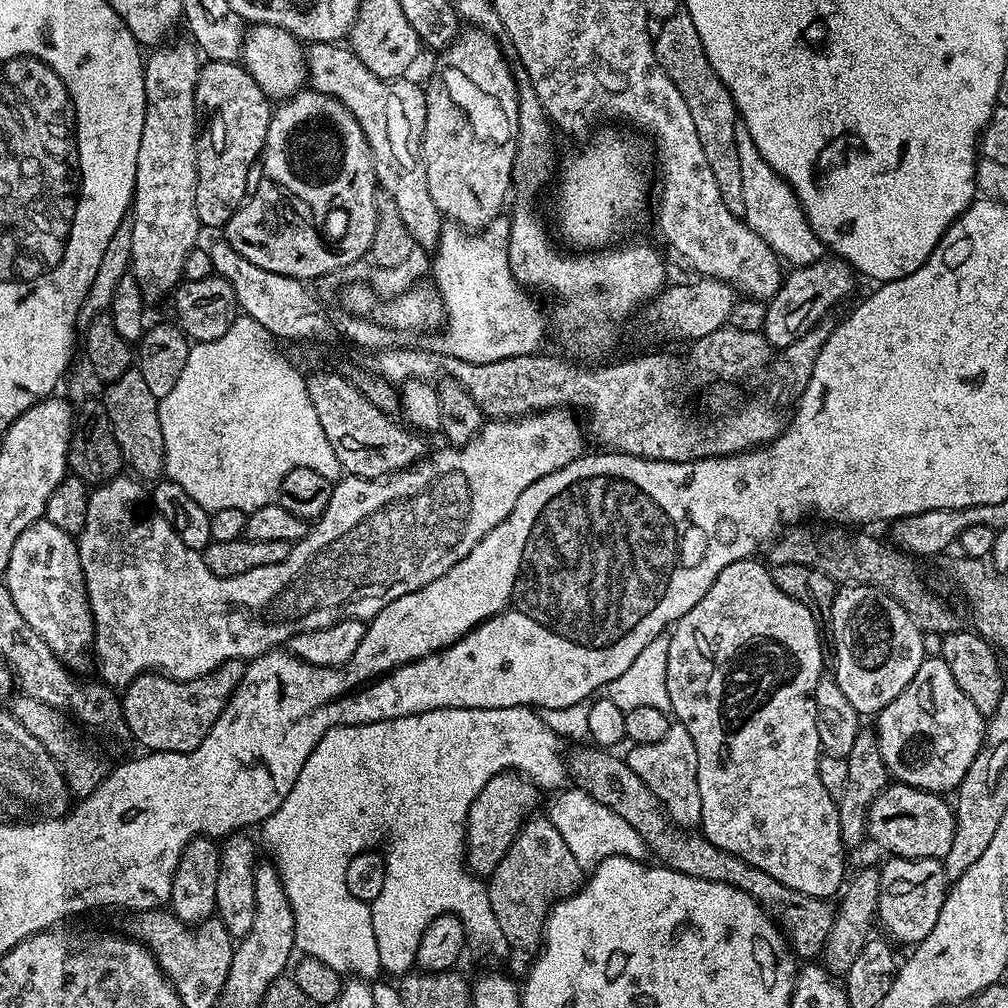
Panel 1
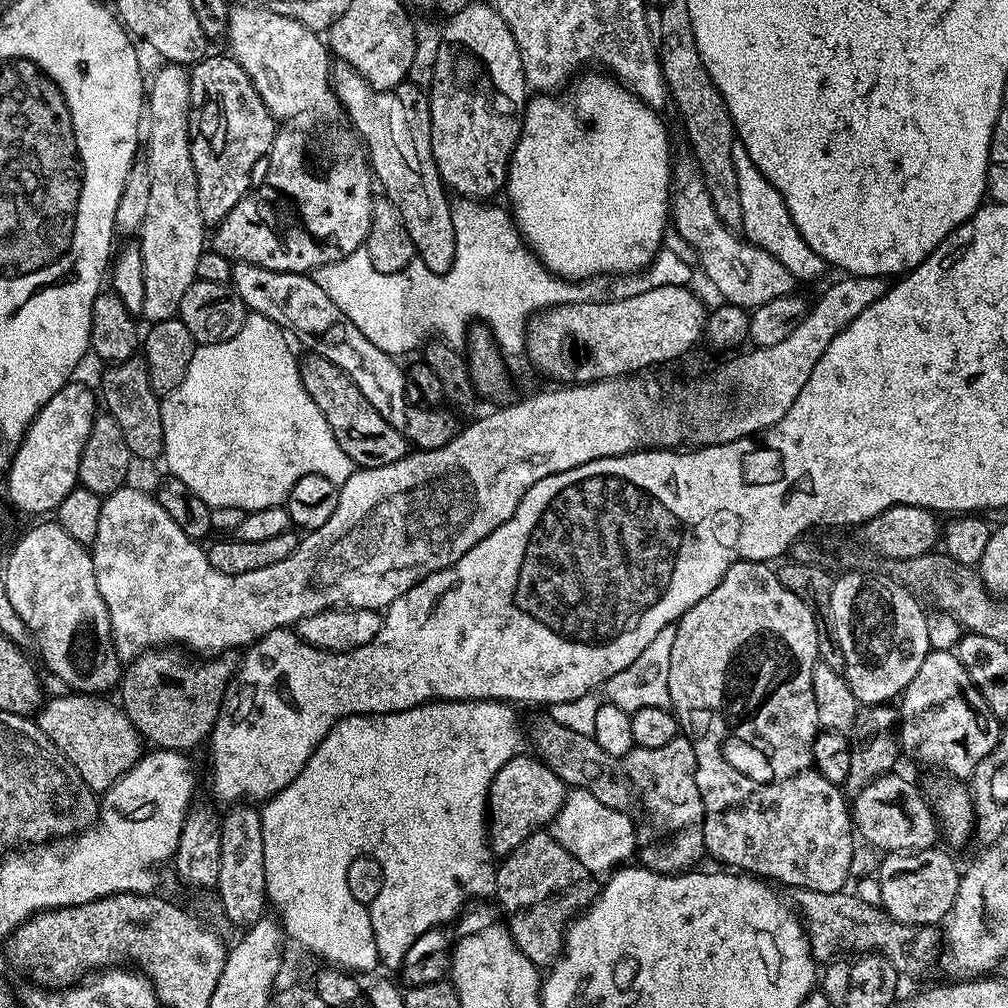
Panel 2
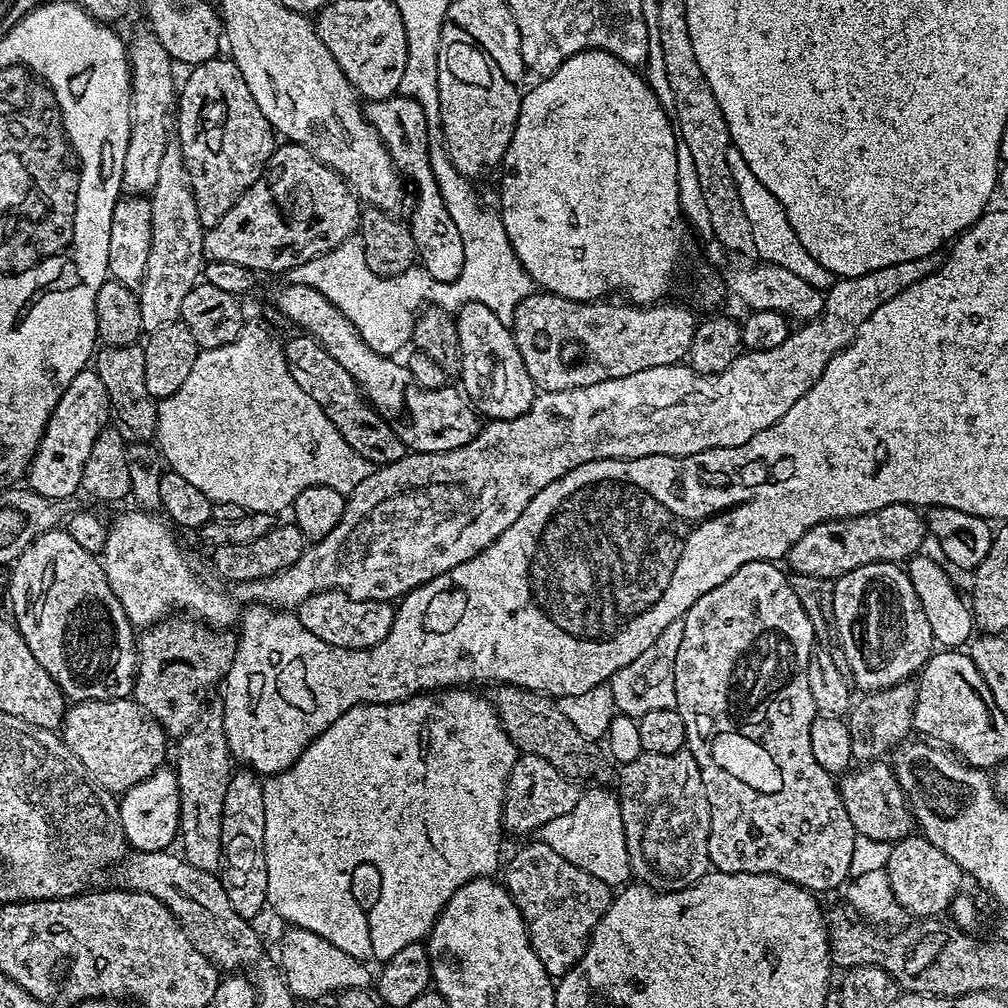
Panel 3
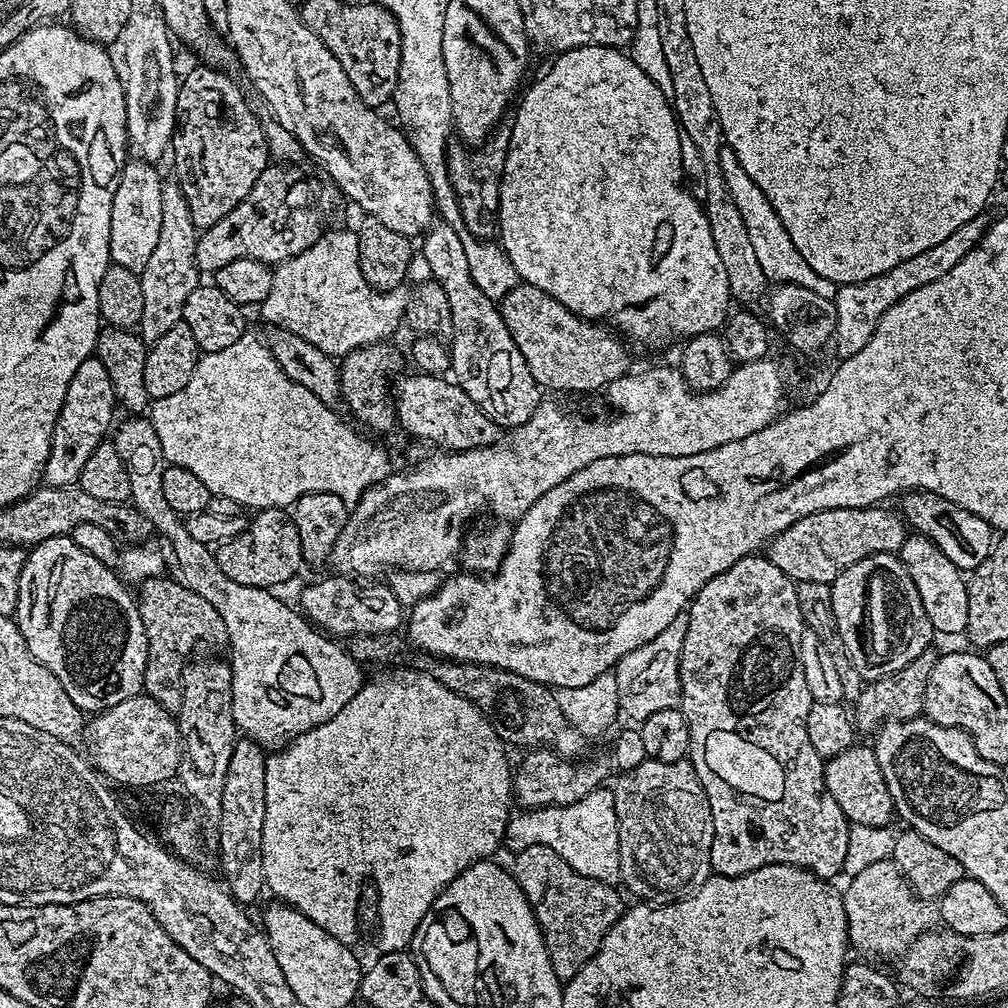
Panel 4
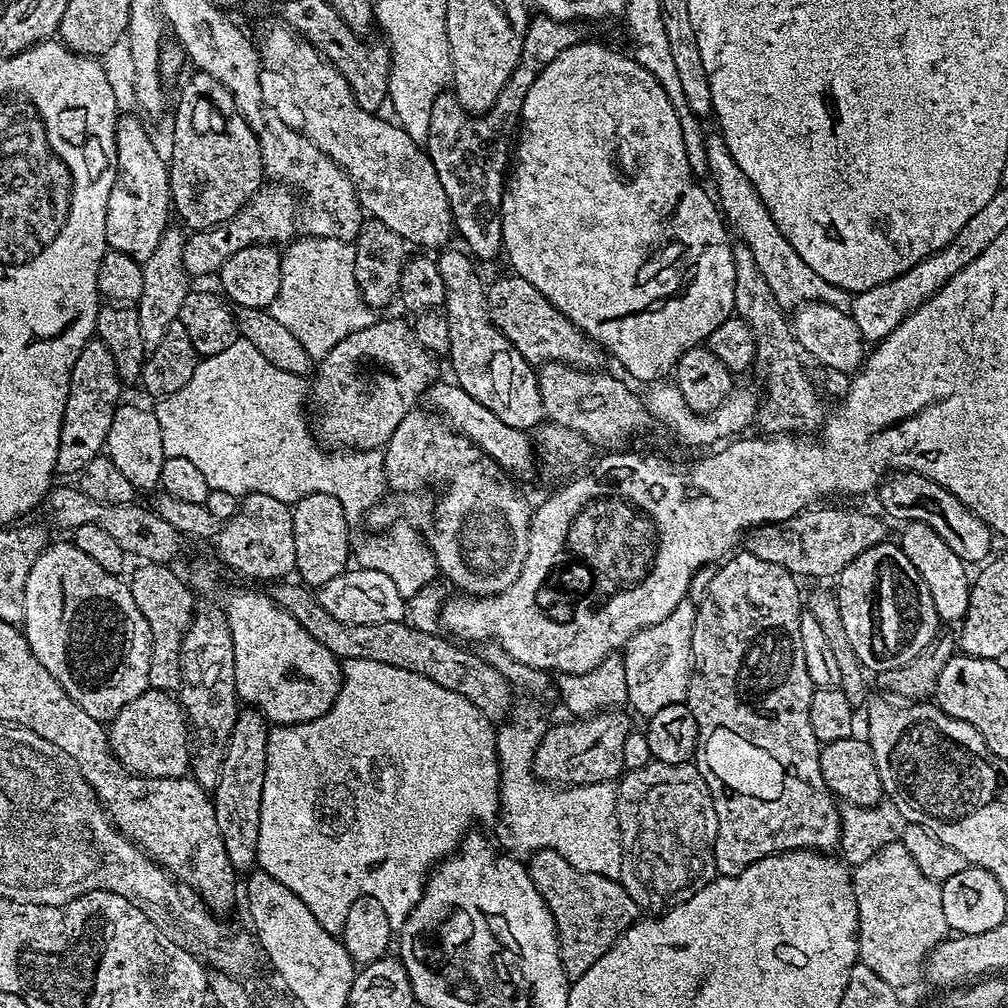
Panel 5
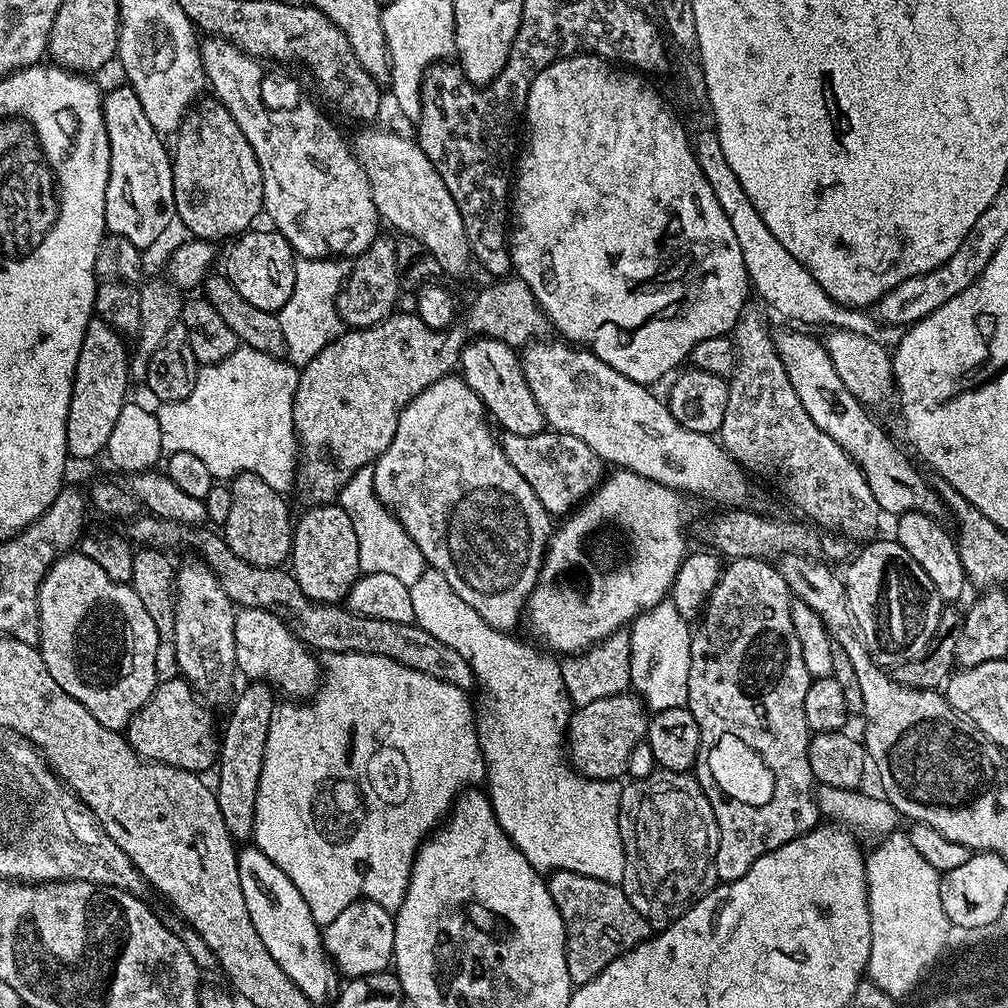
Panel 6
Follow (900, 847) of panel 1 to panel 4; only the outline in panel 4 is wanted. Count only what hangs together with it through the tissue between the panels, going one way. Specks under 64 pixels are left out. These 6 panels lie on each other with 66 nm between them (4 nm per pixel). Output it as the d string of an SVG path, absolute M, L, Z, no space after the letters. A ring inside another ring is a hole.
M857 742L842 750L842 754L827 757L824 765L826 790L830 790L834 802L838 802L849 825L887 828L894 820L890 786L886 786L886 778L882 778L882 766L878 766L875 751L871 747L863 748L862 744Z

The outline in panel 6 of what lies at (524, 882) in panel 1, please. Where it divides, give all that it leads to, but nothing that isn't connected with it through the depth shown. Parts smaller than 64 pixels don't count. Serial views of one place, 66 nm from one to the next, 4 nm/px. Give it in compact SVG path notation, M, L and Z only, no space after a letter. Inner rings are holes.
M565 868L553 871L547 882L550 898L554 898L558 914L562 914L562 926L566 930L566 970L570 970L573 985L590 982L602 974L614 958L626 954L653 935L653 925L630 906L630 898L626 898L620 884L574 874Z

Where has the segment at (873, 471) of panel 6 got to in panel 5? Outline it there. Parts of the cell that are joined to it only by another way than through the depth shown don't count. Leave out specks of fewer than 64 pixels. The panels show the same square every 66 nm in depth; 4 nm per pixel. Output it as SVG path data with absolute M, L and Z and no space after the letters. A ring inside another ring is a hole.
M893 471L879 485L879 492L880 504L884 507L885 512L883 515L889 521L892 519L902 520L901 522L925 523L926 526L932 527L935 534L942 538L942 541L946 542L958 558L968 566L976 563L979 565L989 559L990 553L993 551L993 549L991 550L992 540L994 541L992 529L986 526L986 522L982 522L982 518L975 516L961 500L954 498L954 494L950 494L942 486L938 486L938 482L917 472Z

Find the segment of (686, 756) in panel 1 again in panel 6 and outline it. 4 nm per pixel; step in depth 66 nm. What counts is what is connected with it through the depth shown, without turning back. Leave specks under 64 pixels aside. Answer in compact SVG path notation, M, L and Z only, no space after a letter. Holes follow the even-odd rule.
M657 770L646 778L629 779L620 790L618 830L626 866L620 879L630 906L653 926L667 926L716 887L716 847L720 841L718 822L700 783L692 772Z

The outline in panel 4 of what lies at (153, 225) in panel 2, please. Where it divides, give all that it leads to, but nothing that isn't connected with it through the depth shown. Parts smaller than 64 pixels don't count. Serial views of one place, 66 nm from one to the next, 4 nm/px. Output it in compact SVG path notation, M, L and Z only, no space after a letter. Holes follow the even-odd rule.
M175 182L162 183L162 226L158 230L158 242L154 245L154 254L150 254L150 262L146 262L143 272L139 273L142 282L142 318L138 331L149 346L162 338L162 334L166 334L170 326L184 319L186 298L190 298L190 294L194 294L194 290L202 283L202 273L196 266L197 235L198 229L194 226L194 218L190 218L190 206L186 206L186 194L182 194L180 185Z

